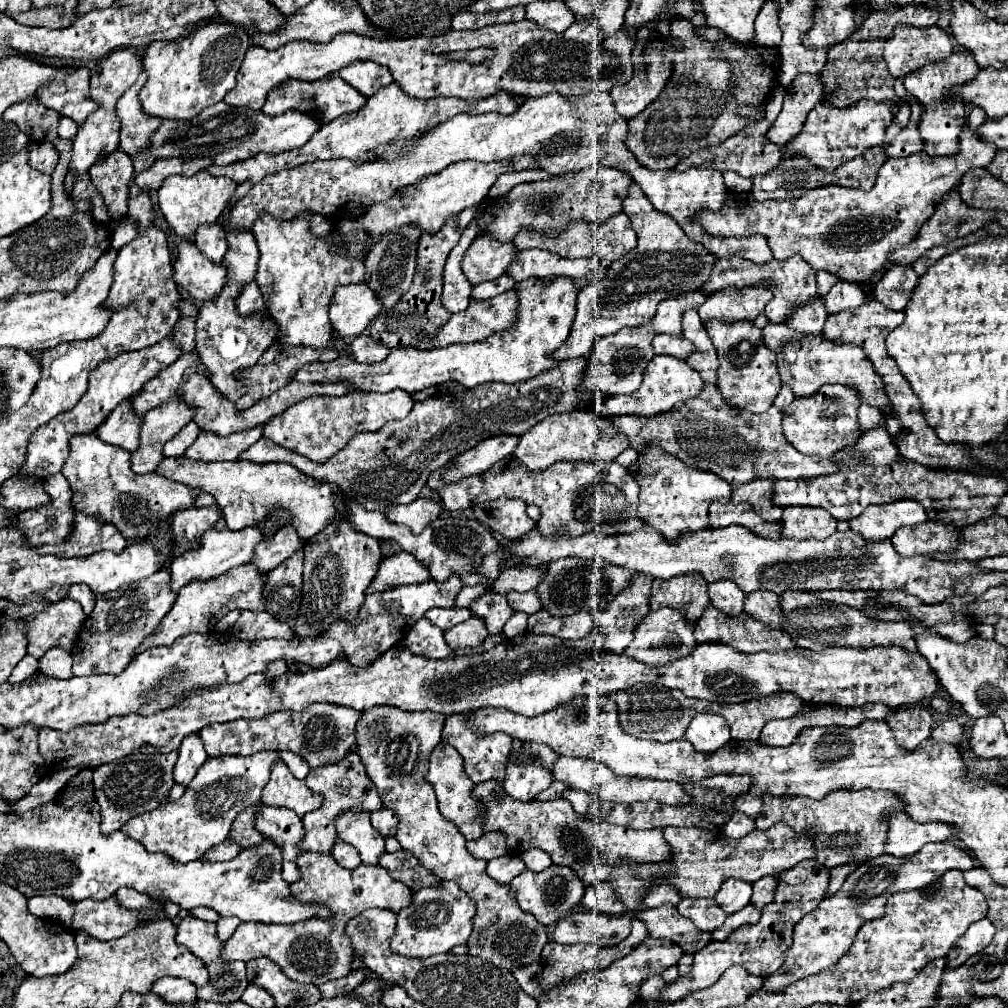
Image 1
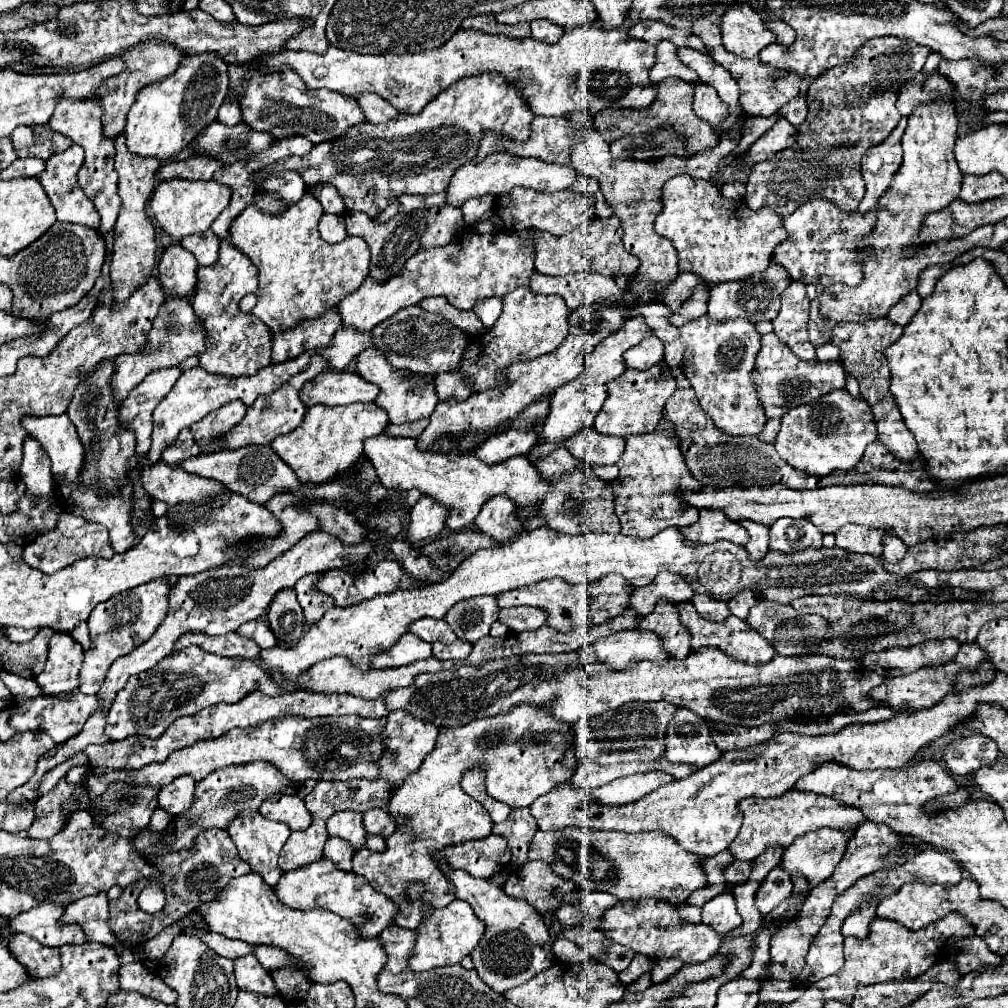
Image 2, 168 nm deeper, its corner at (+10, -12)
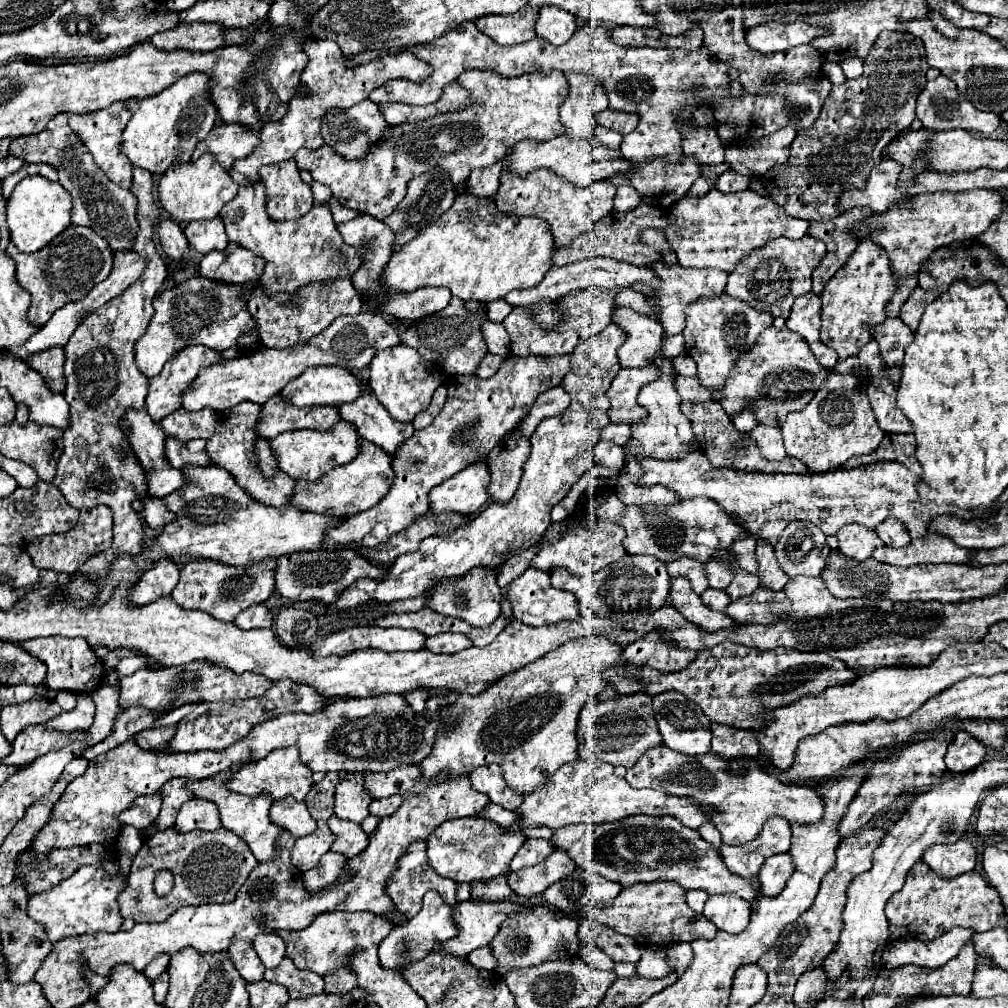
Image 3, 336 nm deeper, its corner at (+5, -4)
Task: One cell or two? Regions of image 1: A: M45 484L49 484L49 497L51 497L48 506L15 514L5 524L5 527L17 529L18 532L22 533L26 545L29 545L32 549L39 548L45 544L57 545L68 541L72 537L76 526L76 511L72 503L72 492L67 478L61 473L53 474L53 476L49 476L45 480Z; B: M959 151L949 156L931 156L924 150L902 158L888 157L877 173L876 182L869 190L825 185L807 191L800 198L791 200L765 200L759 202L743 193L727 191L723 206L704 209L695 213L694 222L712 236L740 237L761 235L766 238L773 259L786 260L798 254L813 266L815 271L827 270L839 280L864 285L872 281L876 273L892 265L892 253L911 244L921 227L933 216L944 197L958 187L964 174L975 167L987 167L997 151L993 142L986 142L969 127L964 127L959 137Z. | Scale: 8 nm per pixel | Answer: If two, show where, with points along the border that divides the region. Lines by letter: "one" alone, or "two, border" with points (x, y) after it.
A: one
B: one

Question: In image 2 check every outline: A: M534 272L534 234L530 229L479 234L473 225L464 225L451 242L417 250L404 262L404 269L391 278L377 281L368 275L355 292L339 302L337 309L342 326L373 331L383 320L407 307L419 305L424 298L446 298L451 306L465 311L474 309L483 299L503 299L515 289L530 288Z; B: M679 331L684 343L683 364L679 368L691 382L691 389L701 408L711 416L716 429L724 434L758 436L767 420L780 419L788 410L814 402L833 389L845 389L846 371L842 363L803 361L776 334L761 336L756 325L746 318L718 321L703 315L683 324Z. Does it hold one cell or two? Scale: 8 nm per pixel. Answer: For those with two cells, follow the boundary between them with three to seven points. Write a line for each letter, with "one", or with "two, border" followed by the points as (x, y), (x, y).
A: one
B: two, border (761, 336), (750, 380), (754, 385), (756, 397), (762, 408), (763, 415), (767, 419)

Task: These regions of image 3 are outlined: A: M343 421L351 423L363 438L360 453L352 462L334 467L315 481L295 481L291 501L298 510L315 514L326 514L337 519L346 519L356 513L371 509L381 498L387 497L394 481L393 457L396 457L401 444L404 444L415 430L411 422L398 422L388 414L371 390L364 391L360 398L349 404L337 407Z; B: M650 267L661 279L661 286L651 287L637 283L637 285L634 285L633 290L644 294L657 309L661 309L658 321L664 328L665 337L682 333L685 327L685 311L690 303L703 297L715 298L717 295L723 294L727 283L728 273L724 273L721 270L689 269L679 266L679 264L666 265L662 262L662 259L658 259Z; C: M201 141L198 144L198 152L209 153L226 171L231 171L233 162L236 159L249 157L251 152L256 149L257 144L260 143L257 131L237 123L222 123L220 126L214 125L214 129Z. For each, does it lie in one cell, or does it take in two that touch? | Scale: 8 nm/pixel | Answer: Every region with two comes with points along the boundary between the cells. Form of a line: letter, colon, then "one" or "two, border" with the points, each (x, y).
A: two, border (363, 440), (371, 441), (392, 457)
B: one
C: one

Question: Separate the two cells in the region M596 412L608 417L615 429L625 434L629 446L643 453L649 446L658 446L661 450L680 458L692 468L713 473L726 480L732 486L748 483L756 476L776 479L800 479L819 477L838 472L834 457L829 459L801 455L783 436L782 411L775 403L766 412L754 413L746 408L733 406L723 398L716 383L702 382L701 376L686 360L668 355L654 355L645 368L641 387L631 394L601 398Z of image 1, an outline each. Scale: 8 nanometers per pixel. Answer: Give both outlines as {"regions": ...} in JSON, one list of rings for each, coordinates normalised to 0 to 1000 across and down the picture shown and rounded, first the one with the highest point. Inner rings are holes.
{"regions":[[[[649,352],[648,357],[640,365],[636,384],[626,391],[611,392],[608,394],[596,395],[591,409],[597,414],[608,412],[632,412],[637,414],[647,414],[656,409],[667,407],[675,400],[690,395],[697,382],[695,373],[688,367],[681,357],[663,352]]],[[[700,380],[690,395],[651,413],[608,412],[603,417],[622,433],[624,442],[630,448],[638,449],[644,442],[653,442],[682,462],[707,469],[726,482],[742,479],[750,472],[794,475],[831,468],[827,453],[813,455],[795,451],[781,438],[776,428],[776,408],[769,400],[760,409],[744,409],[719,397],[710,380]]]]}

